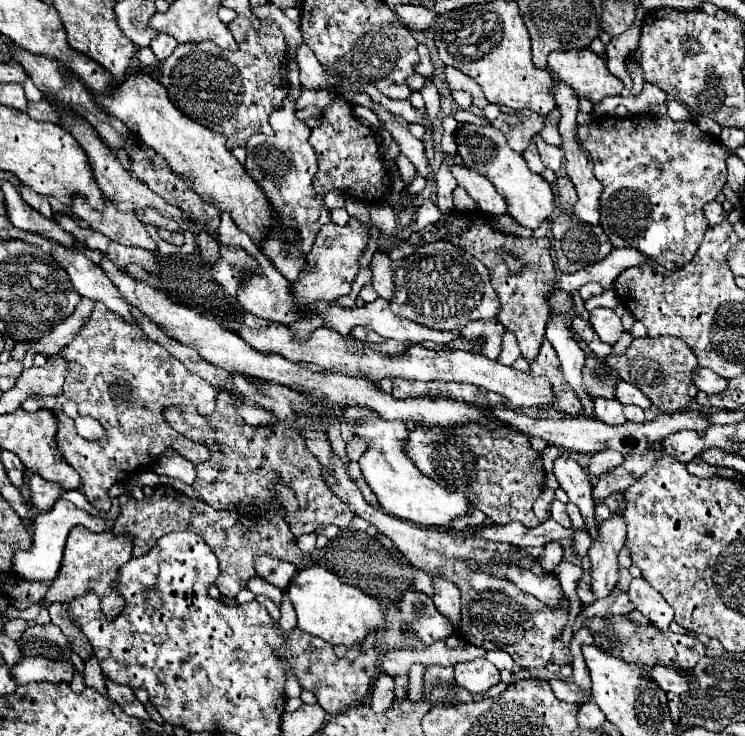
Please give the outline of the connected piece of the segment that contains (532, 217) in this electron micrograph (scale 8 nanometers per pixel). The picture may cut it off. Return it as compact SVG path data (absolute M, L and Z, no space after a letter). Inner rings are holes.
M465 124L459 132L459 154L469 164L469 168L477 170L481 176L485 176L497 192L507 202L507 212L525 228L539 228L545 220L553 218L555 212L555 196L549 186L539 174L533 174L527 168L527 162L521 154L515 154L515 150L509 148L507 138L493 126L471 126Z

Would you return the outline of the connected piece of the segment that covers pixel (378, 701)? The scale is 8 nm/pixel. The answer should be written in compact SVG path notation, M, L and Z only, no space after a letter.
M379 670L375 688L371 694L371 706L375 708L375 712L383 712L383 708L387 708L387 704L391 704L393 690L395 690L395 678L389 676L385 670Z

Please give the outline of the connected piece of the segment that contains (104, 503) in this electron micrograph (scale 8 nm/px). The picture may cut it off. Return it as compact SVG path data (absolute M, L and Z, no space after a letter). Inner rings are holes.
M97 302L87 324L59 354L67 362L67 376L63 394L57 396L53 408L53 414L59 420L55 440L65 462L79 472L83 480L81 490L93 508L107 512L111 506L109 488L123 478L133 476L133 470L151 466L165 450L175 450L193 464L211 458L205 444L175 432L161 412L167 404L191 404L197 412L209 414L215 410L217 394L205 380L187 372L187 368L183 368L183 364L179 364L179 360L175 360L161 344L149 340L139 326L119 320L119 316L107 312L105 306ZM67 400L77 404L79 416L99 420L105 428L101 440L85 440L77 434L73 418L61 412L61 404Z

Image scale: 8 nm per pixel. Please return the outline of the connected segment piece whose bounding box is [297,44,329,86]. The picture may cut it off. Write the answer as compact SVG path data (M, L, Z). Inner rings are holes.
M305 44L297 52L297 62L301 68L301 82L305 86L329 86L323 76L323 66Z

